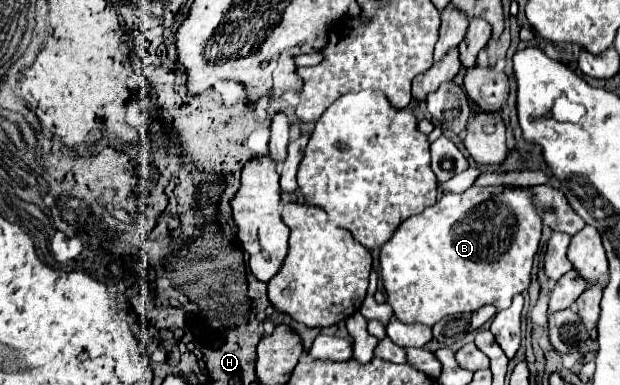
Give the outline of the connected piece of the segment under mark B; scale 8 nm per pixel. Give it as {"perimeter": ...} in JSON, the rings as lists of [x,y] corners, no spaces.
{"perimeter":[[[469,187],[463,193],[445,193],[435,205],[431,205],[429,209],[425,209],[423,213],[405,219],[401,223],[399,229],[393,231],[393,237],[381,245],[379,249],[379,277],[383,281],[383,289],[385,289],[385,297],[387,303],[393,307],[393,313],[397,315],[397,319],[401,323],[423,323],[427,327],[433,327],[437,321],[441,321],[447,315],[453,313],[465,313],[465,311],[477,311],[479,307],[491,303],[497,309],[505,309],[511,305],[513,295],[525,291],[529,287],[531,281],[531,267],[533,267],[533,255],[537,253],[539,247],[539,239],[541,239],[541,215],[535,209],[531,195],[529,193],[521,193],[515,189],[503,189],[503,187]]]}

